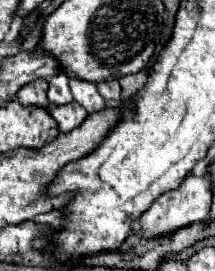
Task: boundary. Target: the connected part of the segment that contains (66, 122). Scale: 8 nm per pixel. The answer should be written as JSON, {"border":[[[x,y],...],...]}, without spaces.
{"border":[[[72,102],[72,104],[64,104],[64,106],[56,106],[50,110],[50,116],[58,122],[58,130],[60,132],[70,132],[76,126],[80,126],[84,122],[84,118],[88,116],[88,112],[84,108],[80,108],[80,104]]]}

